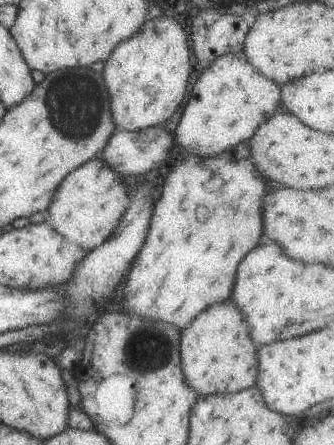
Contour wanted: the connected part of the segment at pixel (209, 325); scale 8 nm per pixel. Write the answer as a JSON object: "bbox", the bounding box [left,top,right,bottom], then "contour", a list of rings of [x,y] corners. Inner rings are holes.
{"bbox":[180,298,257,395],"contour":[[[230,298],[202,310],[180,334],[182,374],[186,384],[198,395],[230,394],[255,384],[257,348],[240,309]]]}

